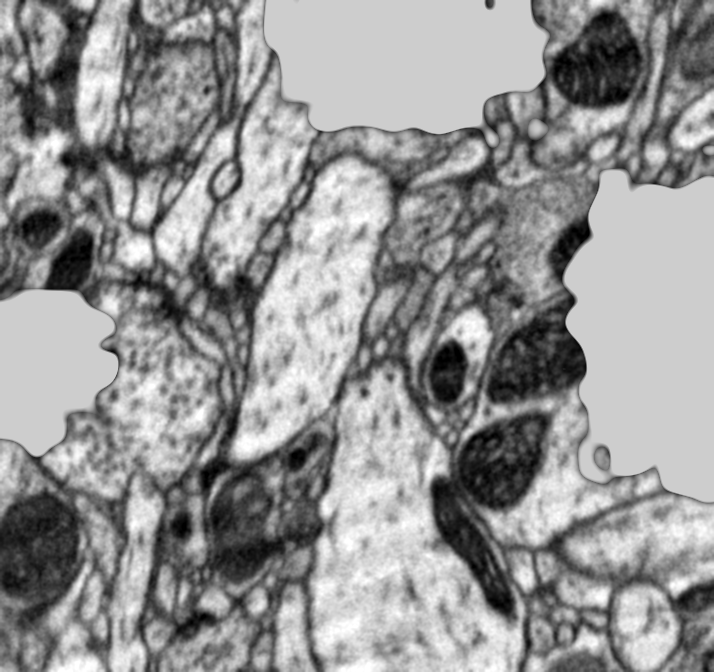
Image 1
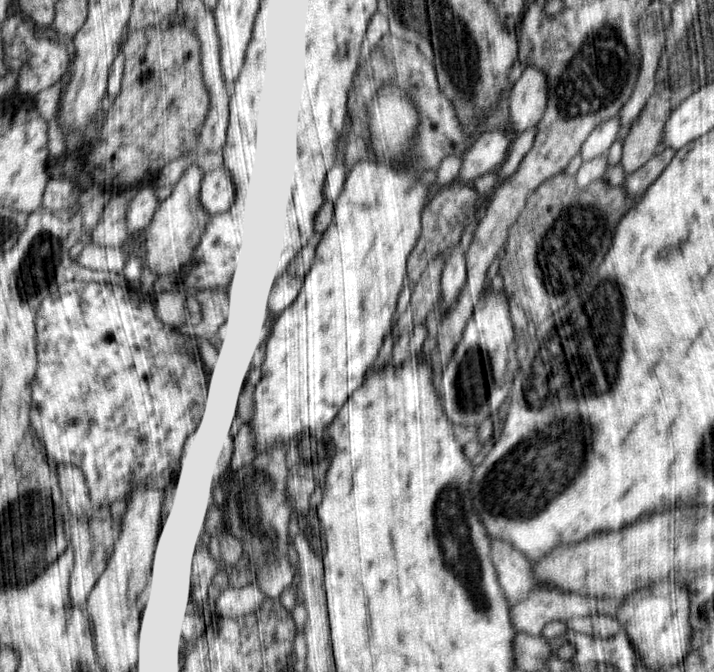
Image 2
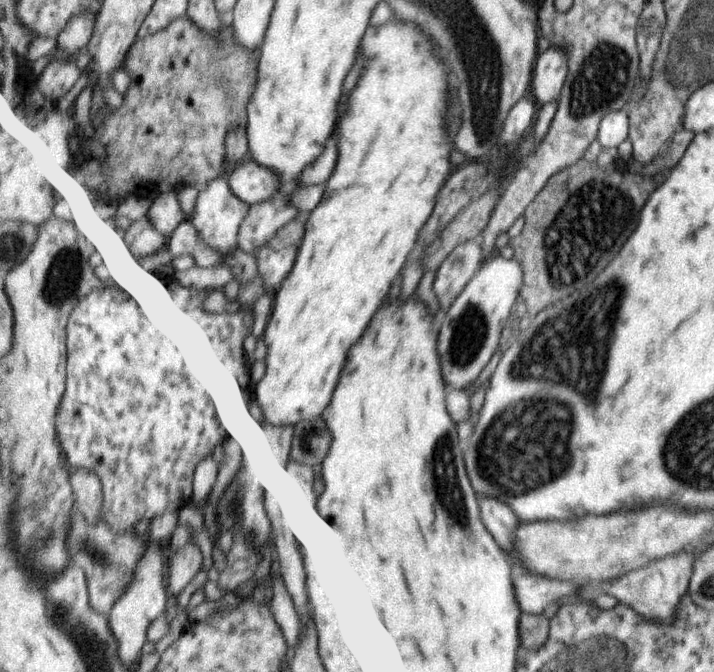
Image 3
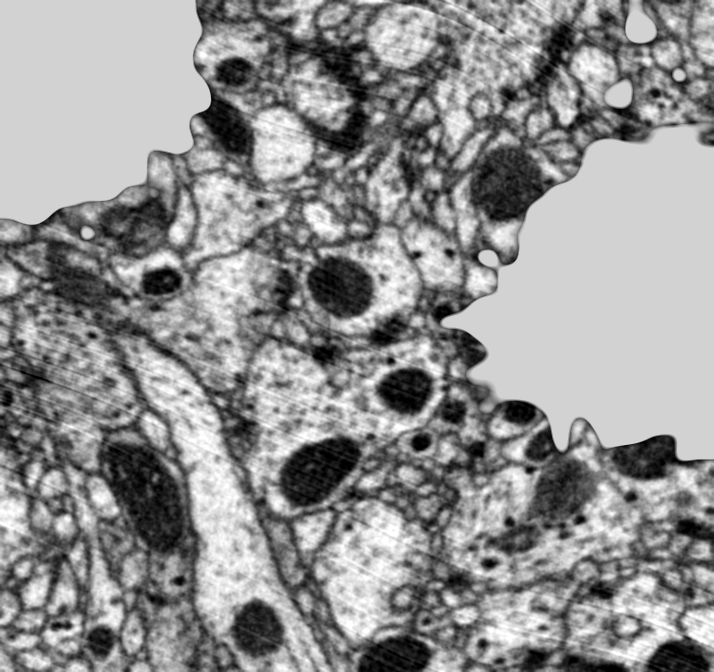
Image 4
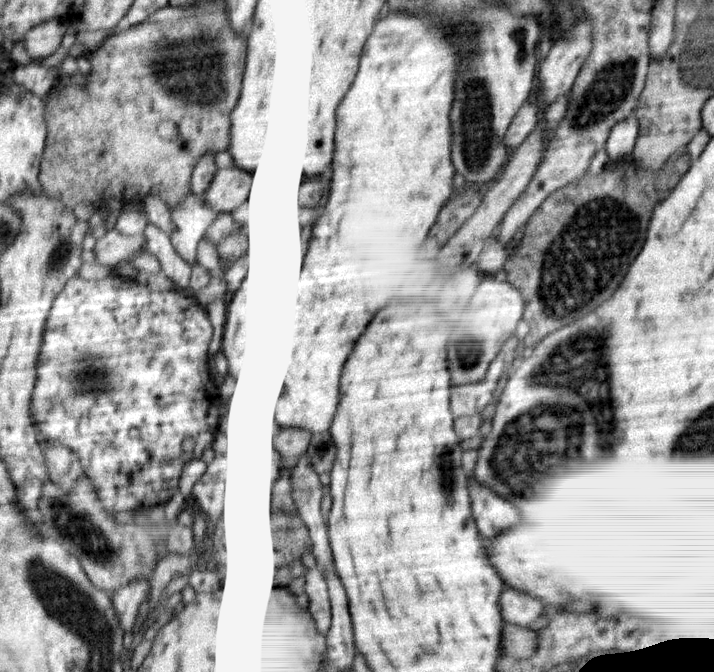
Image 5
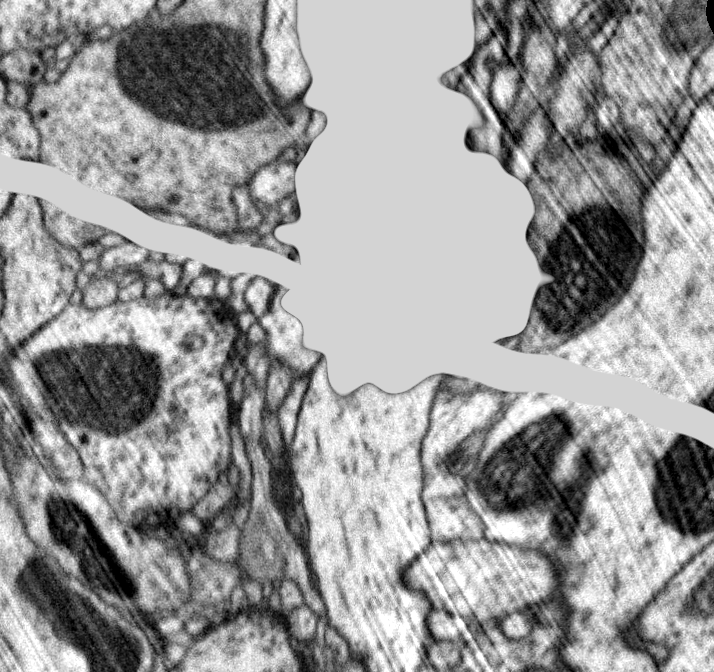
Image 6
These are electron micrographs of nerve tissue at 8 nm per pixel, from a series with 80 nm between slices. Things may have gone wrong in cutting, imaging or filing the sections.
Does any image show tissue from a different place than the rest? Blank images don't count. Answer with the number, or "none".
4

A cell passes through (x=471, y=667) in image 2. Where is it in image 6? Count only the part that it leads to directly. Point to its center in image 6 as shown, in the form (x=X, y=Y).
(x=358, y=466)

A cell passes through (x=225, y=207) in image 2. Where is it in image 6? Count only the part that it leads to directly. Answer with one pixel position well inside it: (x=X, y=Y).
(x=273, y=184)

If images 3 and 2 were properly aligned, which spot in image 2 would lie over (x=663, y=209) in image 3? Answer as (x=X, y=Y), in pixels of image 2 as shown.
(x=642, y=221)

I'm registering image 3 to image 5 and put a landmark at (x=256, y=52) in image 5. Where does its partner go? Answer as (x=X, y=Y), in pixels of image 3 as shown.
(x=269, y=50)

